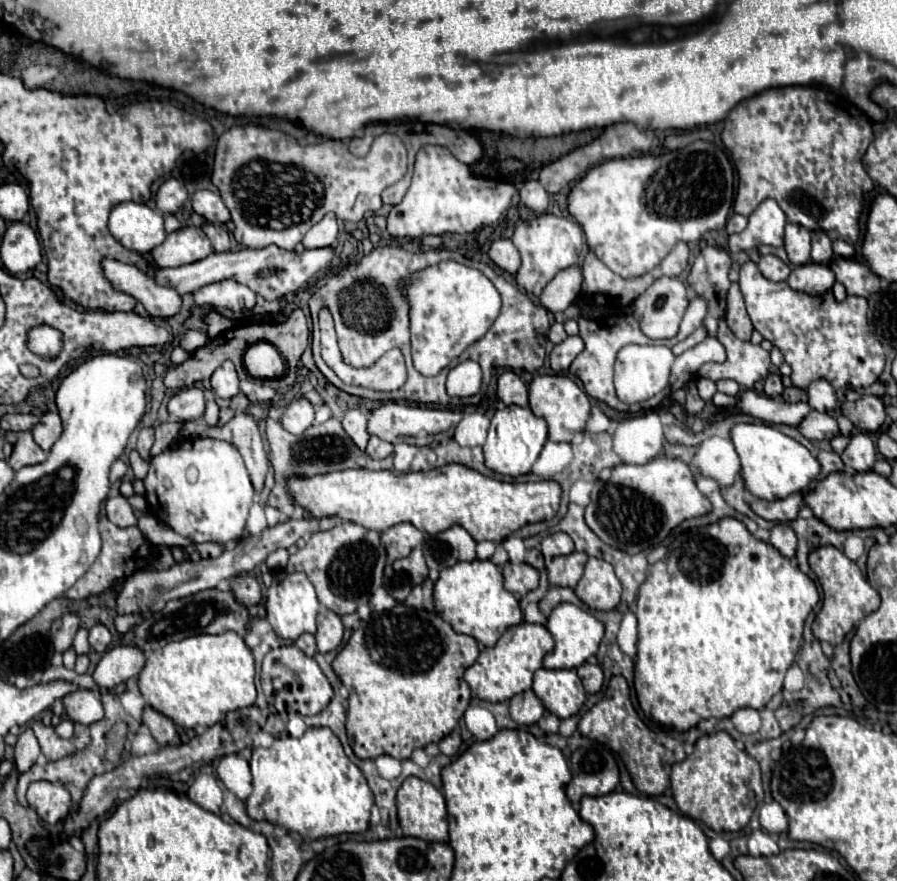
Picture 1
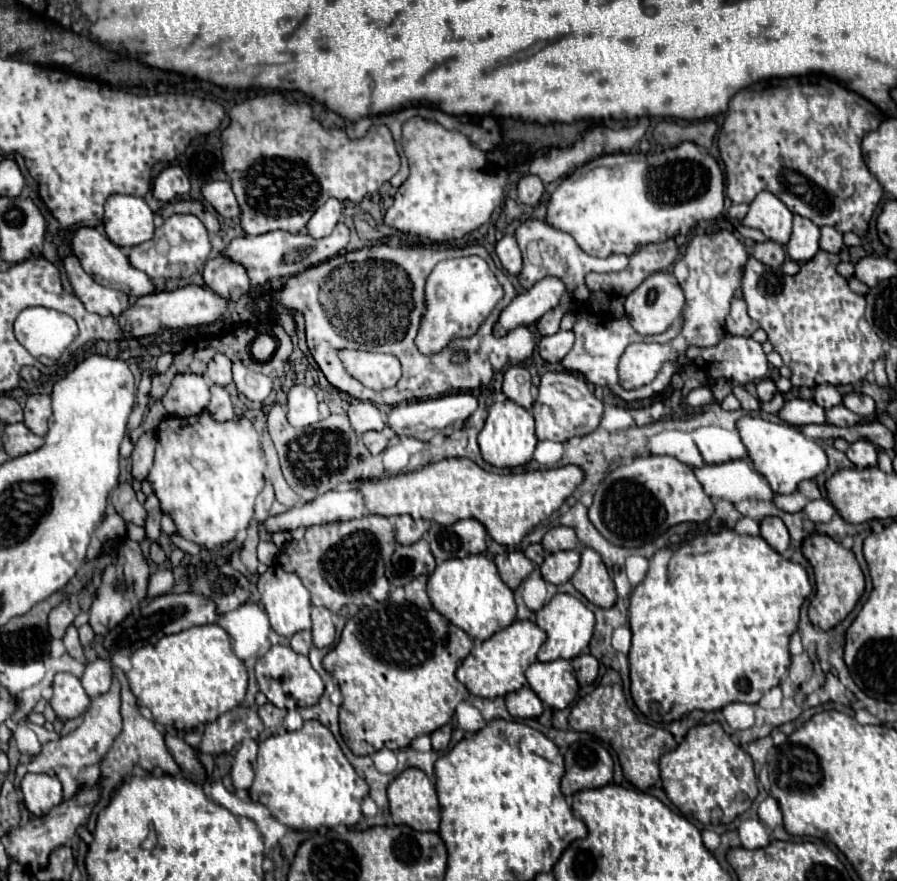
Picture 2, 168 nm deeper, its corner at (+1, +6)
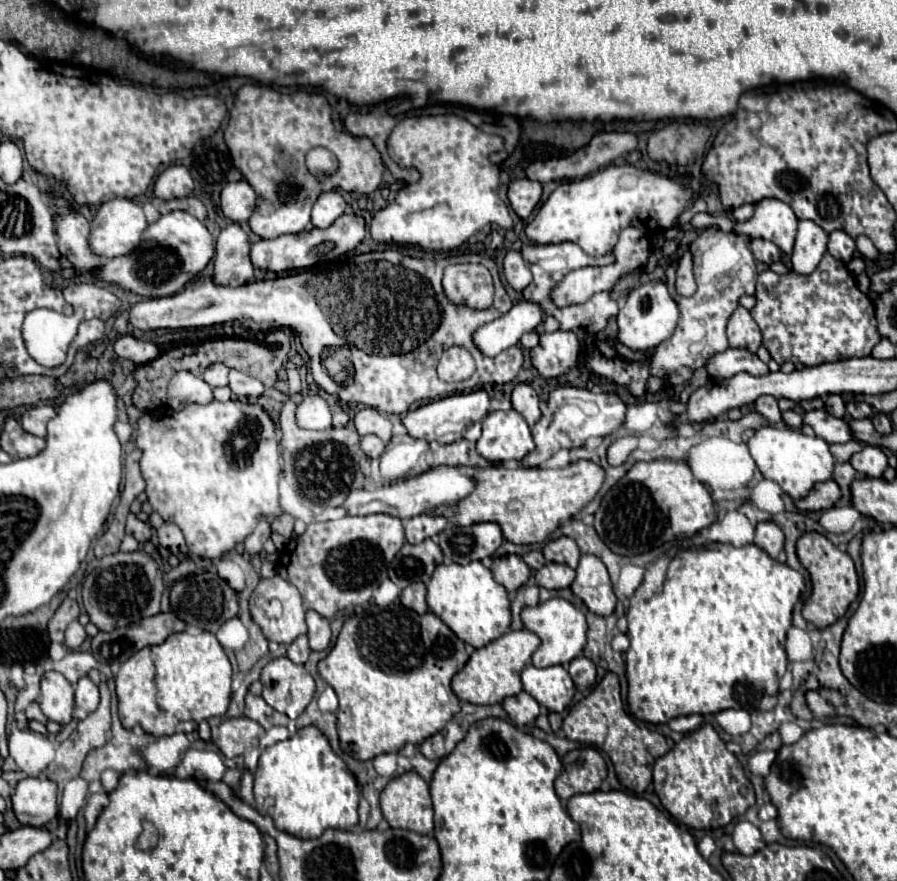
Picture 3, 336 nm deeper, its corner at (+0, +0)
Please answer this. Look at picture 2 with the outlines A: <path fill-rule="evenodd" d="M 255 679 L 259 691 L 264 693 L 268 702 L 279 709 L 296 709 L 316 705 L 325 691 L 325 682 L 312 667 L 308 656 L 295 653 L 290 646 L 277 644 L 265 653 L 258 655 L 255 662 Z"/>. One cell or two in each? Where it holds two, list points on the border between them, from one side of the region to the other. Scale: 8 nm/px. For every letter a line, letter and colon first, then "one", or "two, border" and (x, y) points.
A: one

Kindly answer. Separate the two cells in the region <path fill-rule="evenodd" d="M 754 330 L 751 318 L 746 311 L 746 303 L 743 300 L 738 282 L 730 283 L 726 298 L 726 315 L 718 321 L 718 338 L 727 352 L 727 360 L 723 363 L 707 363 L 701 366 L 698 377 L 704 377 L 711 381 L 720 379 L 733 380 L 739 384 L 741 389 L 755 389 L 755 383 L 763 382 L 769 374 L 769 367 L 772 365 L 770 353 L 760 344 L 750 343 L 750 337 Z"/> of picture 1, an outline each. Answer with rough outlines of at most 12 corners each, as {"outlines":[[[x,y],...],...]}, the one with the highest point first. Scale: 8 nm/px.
{"outlines":[[[738,282],[730,283],[726,323],[750,342],[754,330]],[[718,321],[723,363],[701,366],[698,377],[733,380],[755,389],[772,365],[760,344],[742,341]]]}

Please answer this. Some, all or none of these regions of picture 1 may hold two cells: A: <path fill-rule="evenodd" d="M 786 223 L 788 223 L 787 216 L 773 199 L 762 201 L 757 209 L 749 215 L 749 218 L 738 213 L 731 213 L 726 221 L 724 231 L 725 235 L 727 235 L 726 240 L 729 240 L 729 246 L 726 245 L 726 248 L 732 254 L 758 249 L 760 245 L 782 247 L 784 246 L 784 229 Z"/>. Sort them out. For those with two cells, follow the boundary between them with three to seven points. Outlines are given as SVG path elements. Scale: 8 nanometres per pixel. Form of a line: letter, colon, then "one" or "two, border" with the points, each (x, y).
A: two, border (748, 218), (747, 224), (742, 230), (727, 236)

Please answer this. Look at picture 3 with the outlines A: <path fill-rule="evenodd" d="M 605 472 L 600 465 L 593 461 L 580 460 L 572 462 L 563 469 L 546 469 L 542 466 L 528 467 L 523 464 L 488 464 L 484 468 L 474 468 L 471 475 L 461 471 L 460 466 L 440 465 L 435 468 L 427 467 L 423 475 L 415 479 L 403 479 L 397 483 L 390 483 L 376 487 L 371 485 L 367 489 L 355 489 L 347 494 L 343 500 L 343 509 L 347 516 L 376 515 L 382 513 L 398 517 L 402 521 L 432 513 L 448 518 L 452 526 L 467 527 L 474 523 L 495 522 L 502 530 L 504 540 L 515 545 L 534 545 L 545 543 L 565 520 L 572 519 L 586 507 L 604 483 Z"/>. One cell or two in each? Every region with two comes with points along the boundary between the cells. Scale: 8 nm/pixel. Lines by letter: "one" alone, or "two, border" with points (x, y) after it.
A: two, border (469, 476), (473, 479), (473, 487), (468, 494), (455, 502), (438, 505), (431, 512)

